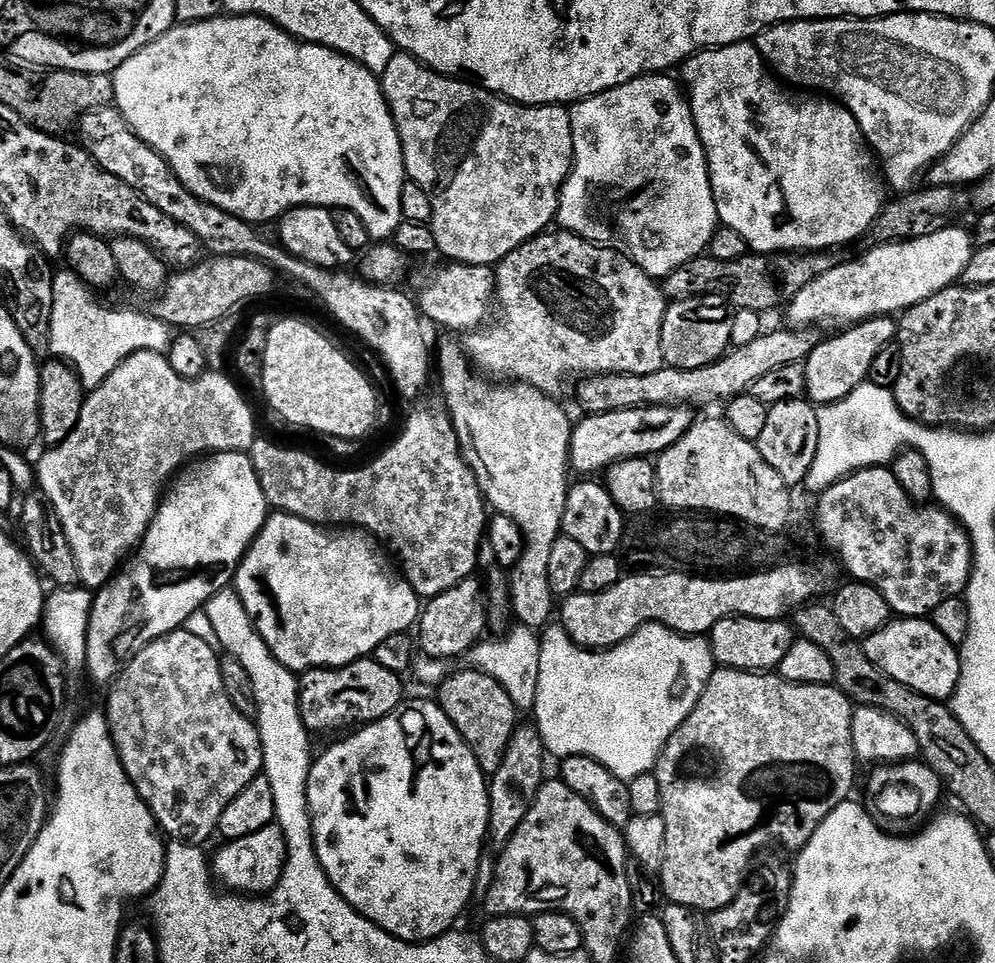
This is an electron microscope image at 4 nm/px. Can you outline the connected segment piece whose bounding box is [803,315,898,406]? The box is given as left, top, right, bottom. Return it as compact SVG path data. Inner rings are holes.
M891 315L873 316L871 320L861 320L855 326L845 327L841 332L844 332L841 336L821 339L803 363L808 387L806 396L813 405L838 402L849 396L859 384L865 383L878 350L897 339L898 324Z

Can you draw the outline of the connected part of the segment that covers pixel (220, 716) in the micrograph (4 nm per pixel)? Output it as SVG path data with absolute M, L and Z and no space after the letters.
M177 630L150 642L150 646L143 648L134 659L129 662L124 671L116 677L111 685L112 693L108 696L108 708L106 715L108 717L108 729L112 731L112 741L116 747L116 752L120 756L122 766L126 774L132 779L132 784L140 792L148 804L148 809L152 811L156 818L156 823L162 829L163 835L168 838L179 838L184 842L204 842L211 832L215 833L220 826L220 819L230 806L232 799L253 780L255 776L261 775L264 759L262 758L262 742L260 741L260 729L249 717L244 716L230 702L230 694L226 694L226 686L222 686L222 670L220 669L220 656L218 652L211 649L201 638L196 638L185 630Z

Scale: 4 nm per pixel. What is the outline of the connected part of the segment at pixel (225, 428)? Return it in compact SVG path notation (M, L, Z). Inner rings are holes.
M142 350L130 354L102 382L97 388L91 389L85 395L84 405L82 406L82 418L78 418L78 426L60 444L53 444L47 449L48 453L40 460L40 465L35 465L34 471L38 481L39 491L44 492L50 498L54 510L60 519L60 526L64 529L68 545L72 547L72 560L76 564L76 572L80 575L79 583L89 590L99 590L108 581L119 573L122 565L139 549L141 540L148 532L150 522L158 510L161 499L166 491L166 485L187 465L205 454L213 452L248 452L252 444L258 439L256 432L256 416L252 413L252 408L248 405L246 397L240 393L241 385L237 383L231 375L223 376L225 373L220 370L209 370L203 372L197 380L182 378L182 374L174 374L174 366L170 366L167 355L163 352L151 352Z

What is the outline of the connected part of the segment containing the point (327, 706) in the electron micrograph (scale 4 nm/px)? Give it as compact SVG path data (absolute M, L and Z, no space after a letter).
M374 658L355 660L341 668L309 668L299 677L300 717L309 733L336 732L343 724L363 726L381 720L406 699L401 673L378 666Z

